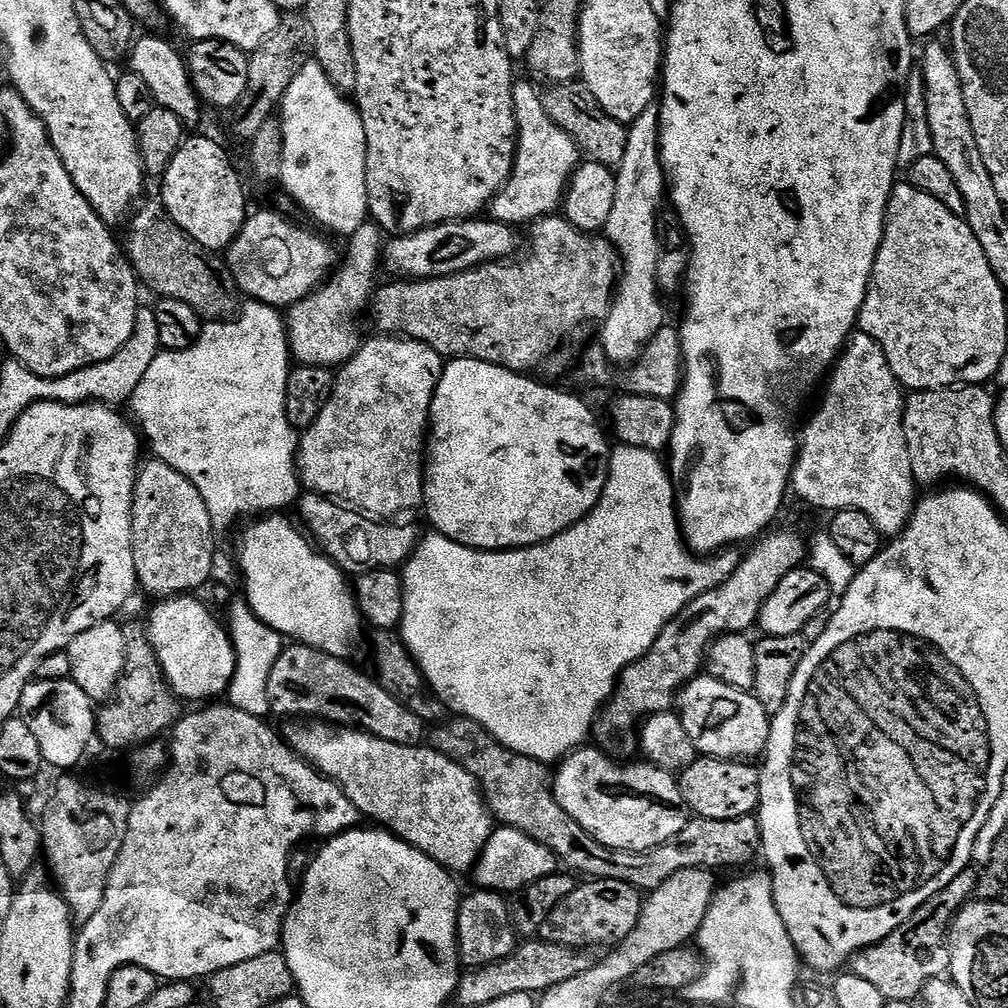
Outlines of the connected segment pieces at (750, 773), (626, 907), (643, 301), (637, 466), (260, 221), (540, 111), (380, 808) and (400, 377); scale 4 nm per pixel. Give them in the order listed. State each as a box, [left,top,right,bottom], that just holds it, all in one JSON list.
[[678,756,760,820],[539,878,642,946],[598,103,666,366],[399,443,742,766],[226,211,337,310],[490,79,582,226],[282,719,494,874],[296,334,446,518]]

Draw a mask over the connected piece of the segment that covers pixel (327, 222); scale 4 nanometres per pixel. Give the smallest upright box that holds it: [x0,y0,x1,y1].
[279,62,370,234]

